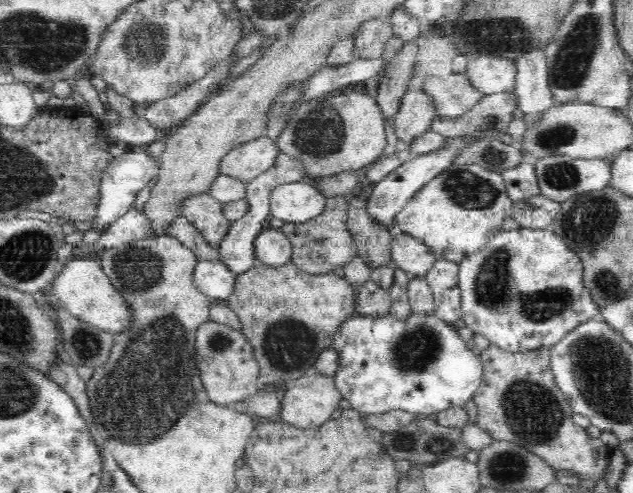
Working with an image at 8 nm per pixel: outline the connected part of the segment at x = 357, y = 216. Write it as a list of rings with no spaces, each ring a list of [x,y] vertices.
[[[355,194],[348,198],[346,224],[357,244],[357,255],[367,264],[369,270],[387,265],[392,260],[391,243],[393,236],[389,228],[373,219],[367,211],[367,200]]]

